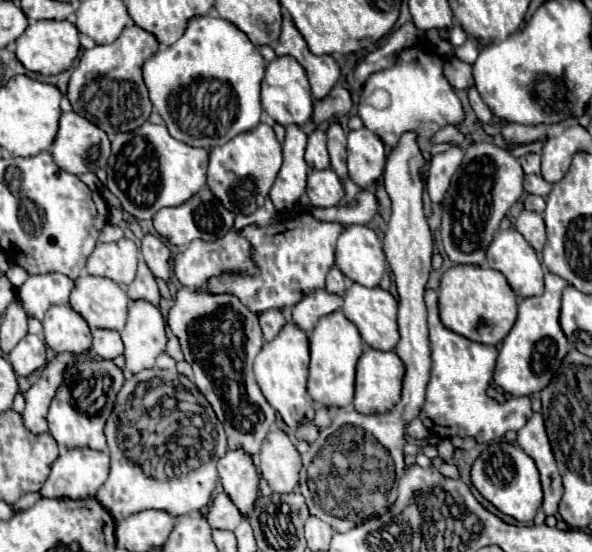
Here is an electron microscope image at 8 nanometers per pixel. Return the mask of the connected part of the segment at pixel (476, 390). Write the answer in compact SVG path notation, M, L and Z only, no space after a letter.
M425 290L425 306L427 306L427 322L429 322L429 340L431 340L431 380L427 384L427 396L425 404L421 408L421 422L441 438L453 438L453 436L471 436L477 438L479 442L489 442L493 438L503 436L507 430L519 430L533 414L531 410L531 400L529 396L521 398L511 398L507 402L495 402L489 394L487 388L493 380L493 370L495 370L495 360L497 360L497 348L495 346L483 346L479 342L471 342L469 338L449 330L443 326L439 318L439 294L437 290Z

